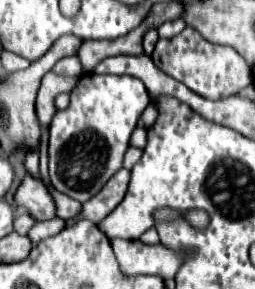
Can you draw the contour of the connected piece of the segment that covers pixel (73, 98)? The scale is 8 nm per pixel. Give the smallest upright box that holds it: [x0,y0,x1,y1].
[50,73,150,203]

